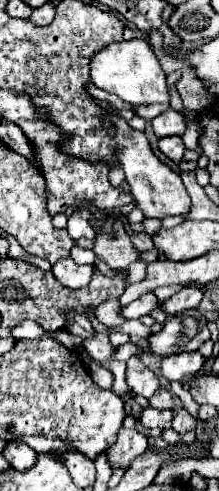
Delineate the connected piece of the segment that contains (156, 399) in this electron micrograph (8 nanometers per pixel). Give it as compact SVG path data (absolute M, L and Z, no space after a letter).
M164 386L158 388L158 392L150 398L150 406L158 410L172 410L172 394Z

